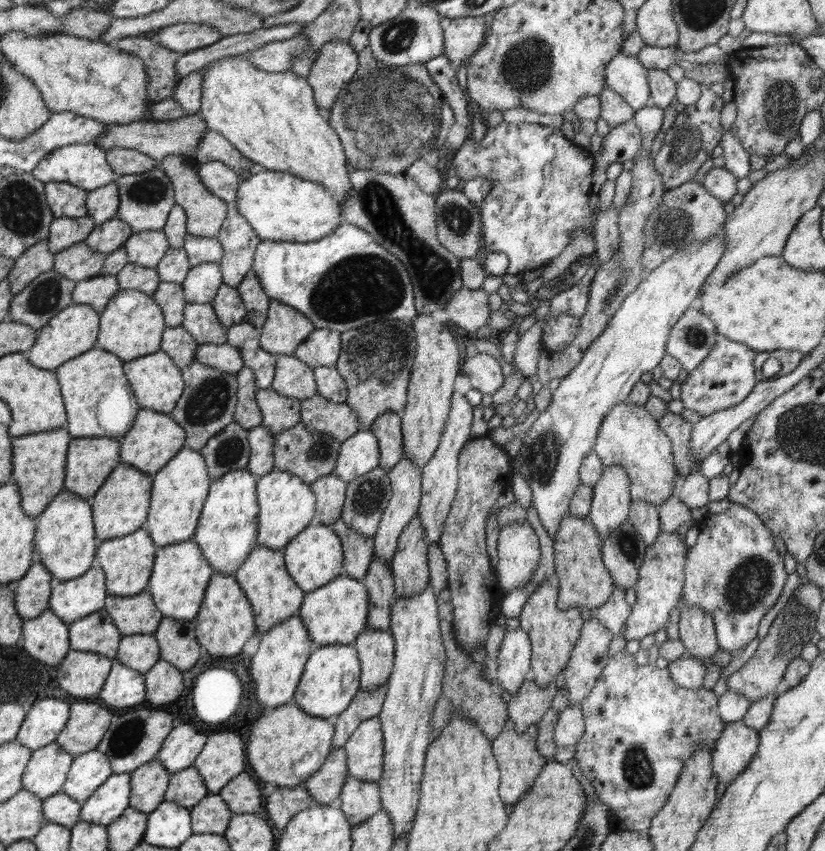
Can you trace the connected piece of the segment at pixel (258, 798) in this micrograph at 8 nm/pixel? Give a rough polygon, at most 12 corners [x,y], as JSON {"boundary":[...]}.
{"boundary":[[242,771],[219,795],[236,815],[257,813],[262,784]]}

